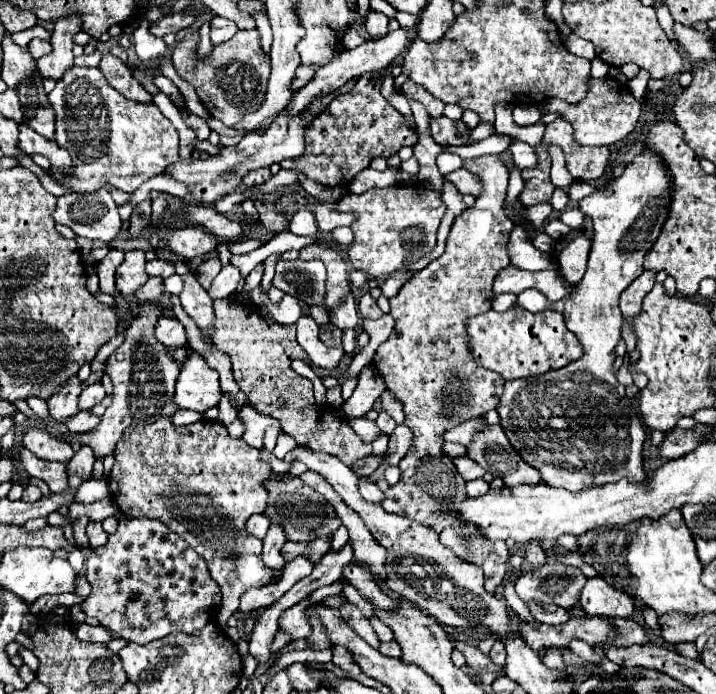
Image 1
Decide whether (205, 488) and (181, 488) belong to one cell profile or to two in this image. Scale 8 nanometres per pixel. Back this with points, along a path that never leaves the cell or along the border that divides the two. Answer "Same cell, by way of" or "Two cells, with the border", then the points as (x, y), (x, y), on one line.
Same cell, by way of (193, 484)

